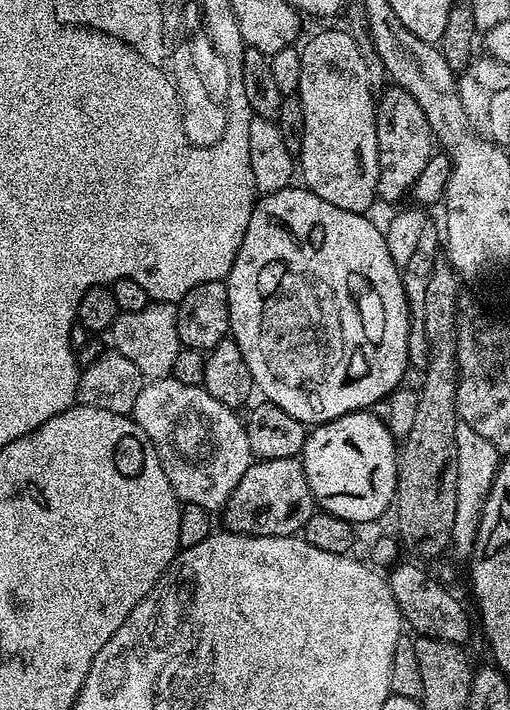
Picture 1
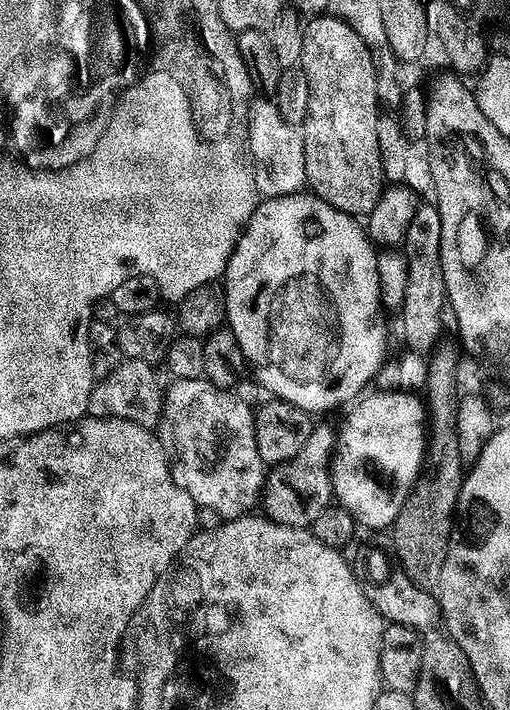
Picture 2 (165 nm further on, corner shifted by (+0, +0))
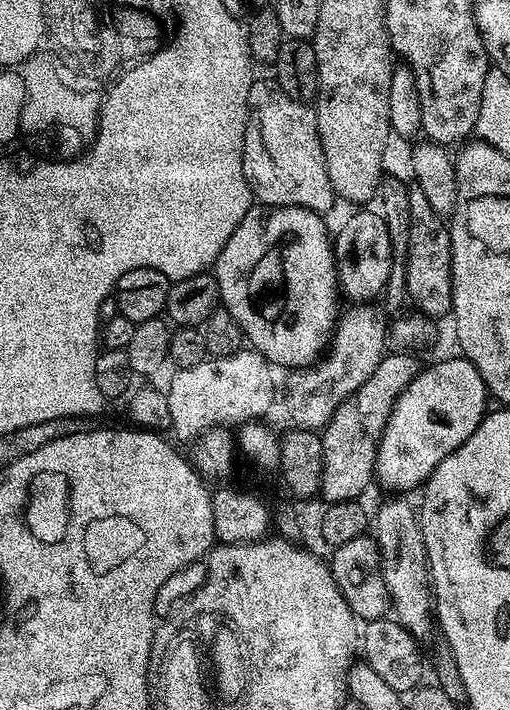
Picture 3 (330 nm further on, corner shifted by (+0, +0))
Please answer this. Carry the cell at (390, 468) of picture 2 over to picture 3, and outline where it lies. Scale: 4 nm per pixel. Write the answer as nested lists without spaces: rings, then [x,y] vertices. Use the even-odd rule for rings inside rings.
[[[456,354],[453,360],[440,360],[437,364],[432,364],[428,369],[417,371],[415,378],[410,382],[410,386],[404,393],[396,399],[396,405],[392,408],[390,418],[386,422],[384,427],[384,433],[380,435],[380,444],[376,448],[376,471],[374,473],[375,479],[380,480],[380,484],[384,488],[389,488],[392,494],[408,494],[411,488],[419,489],[421,485],[427,481],[428,477],[432,475],[432,472],[437,468],[445,458],[451,454],[454,450],[458,450],[458,446],[462,446],[466,442],[466,438],[470,438],[474,434],[474,430],[478,430],[478,426],[484,420],[486,415],[486,407],[484,403],[489,403],[490,397],[488,394],[488,388],[482,382],[482,374],[478,374],[478,370],[469,362],[465,360],[463,355]]]

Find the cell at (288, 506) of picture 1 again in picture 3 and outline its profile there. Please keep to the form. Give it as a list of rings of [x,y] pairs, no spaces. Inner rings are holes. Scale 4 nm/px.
[[[393,352],[385,354],[382,362],[378,362],[378,370],[334,410],[330,422],[322,429],[322,450],[324,451],[324,477],[322,479],[322,496],[328,504],[337,504],[343,500],[360,500],[363,492],[367,490],[368,483],[373,483],[376,471],[376,448],[380,444],[380,435],[384,433],[386,422],[390,418],[392,408],[396,405],[396,399],[400,397],[410,386],[410,382],[415,378],[418,365],[417,357],[405,352]]]

